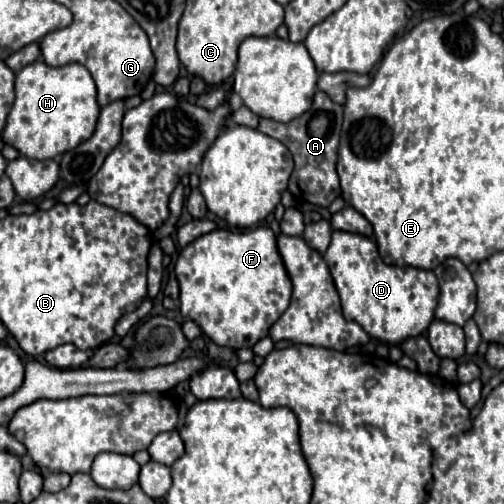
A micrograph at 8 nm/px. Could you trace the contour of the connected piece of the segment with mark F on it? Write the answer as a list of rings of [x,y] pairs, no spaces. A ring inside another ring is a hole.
[[[250,228],[240,234],[232,234],[230,230],[210,232],[180,252],[174,272],[180,282],[182,316],[194,320],[214,344],[234,350],[252,348],[258,340],[266,338],[270,326],[284,314],[292,296],[292,282],[278,252],[276,234],[270,228]]]

